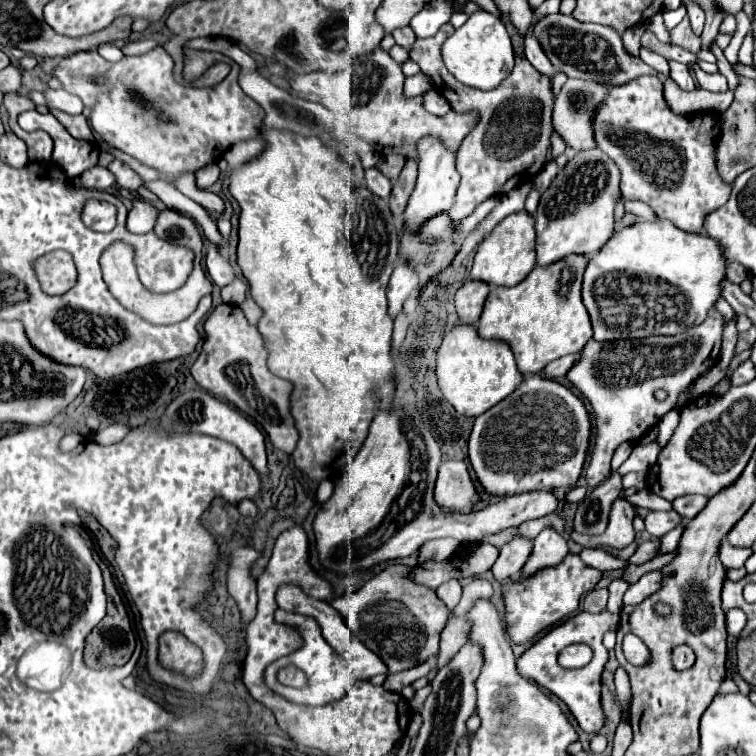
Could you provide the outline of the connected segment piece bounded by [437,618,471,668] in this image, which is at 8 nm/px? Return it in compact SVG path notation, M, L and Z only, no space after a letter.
M449 618L445 630L441 632L441 652L437 656L437 666L441 668L447 664L457 650L467 642L471 630L471 620L461 620L461 618Z

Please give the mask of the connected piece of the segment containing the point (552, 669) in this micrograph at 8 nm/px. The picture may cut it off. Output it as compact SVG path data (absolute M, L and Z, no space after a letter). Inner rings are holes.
M605 610L599 612L599 614L579 612L577 616L571 616L563 624L549 630L539 642L535 642L531 648L527 648L519 658L519 674L523 674L529 680L535 680L539 686L543 686L543 688L551 690L555 696L559 696L569 706L569 710L573 712L579 726L585 732L591 732L591 734L599 732L605 724L605 714L603 714L603 708L601 708L601 672L603 672L605 662L607 662L607 650L601 644L601 636L609 628L615 628L615 626L617 626L615 616L605 612ZM569 644L587 644L587 646L591 646L593 660L587 666L577 668L577 670L561 668L557 664L557 656Z

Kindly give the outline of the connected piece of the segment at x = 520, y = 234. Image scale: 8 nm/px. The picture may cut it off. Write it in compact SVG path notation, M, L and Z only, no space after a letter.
M523 210L501 220L479 244L475 262L471 268L471 278L487 284L495 284L495 286L515 286L533 270L533 266L535 266L533 216L527 216L527 212Z

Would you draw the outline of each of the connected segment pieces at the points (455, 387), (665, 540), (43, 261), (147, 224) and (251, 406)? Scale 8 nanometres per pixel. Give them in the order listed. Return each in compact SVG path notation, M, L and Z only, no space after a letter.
M455 326L437 350L437 384L443 398L467 418L475 418L507 398L523 380L511 348L501 340L479 338L475 326Z
M679 524L679 528L673 528L671 532L667 532L667 536L661 538L661 550L659 550L659 554L673 552L679 546L679 536L683 534L683 526L685 524Z
M55 250L47 256L41 256L35 260L33 268L43 292L49 296L65 294L76 284L77 269L71 260L71 254L65 250Z
M135 198L132 203L133 207L129 211L126 220L127 230L133 232L133 234L151 232L153 226L155 226L155 220L159 216L159 210L153 204L140 200L140 198Z
M219 304L207 316L203 330L203 352L191 368L195 382L215 398L221 398L239 408L267 432L275 448L279 448L285 454L291 454L299 440L297 428L289 414L289 394L293 386L287 380L281 380L269 372L265 364L267 350L263 348L263 338L257 332L257 328L247 322L239 306Z

